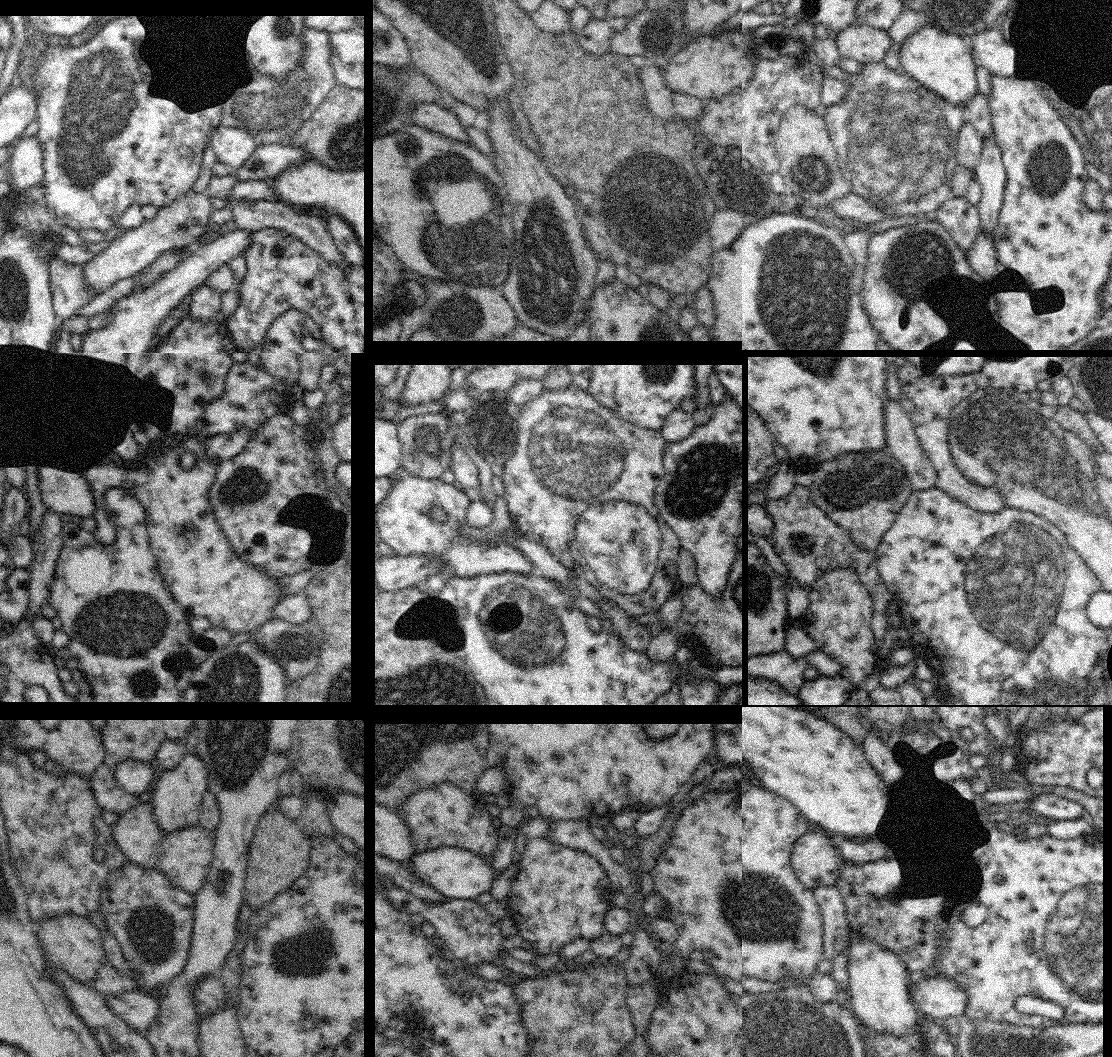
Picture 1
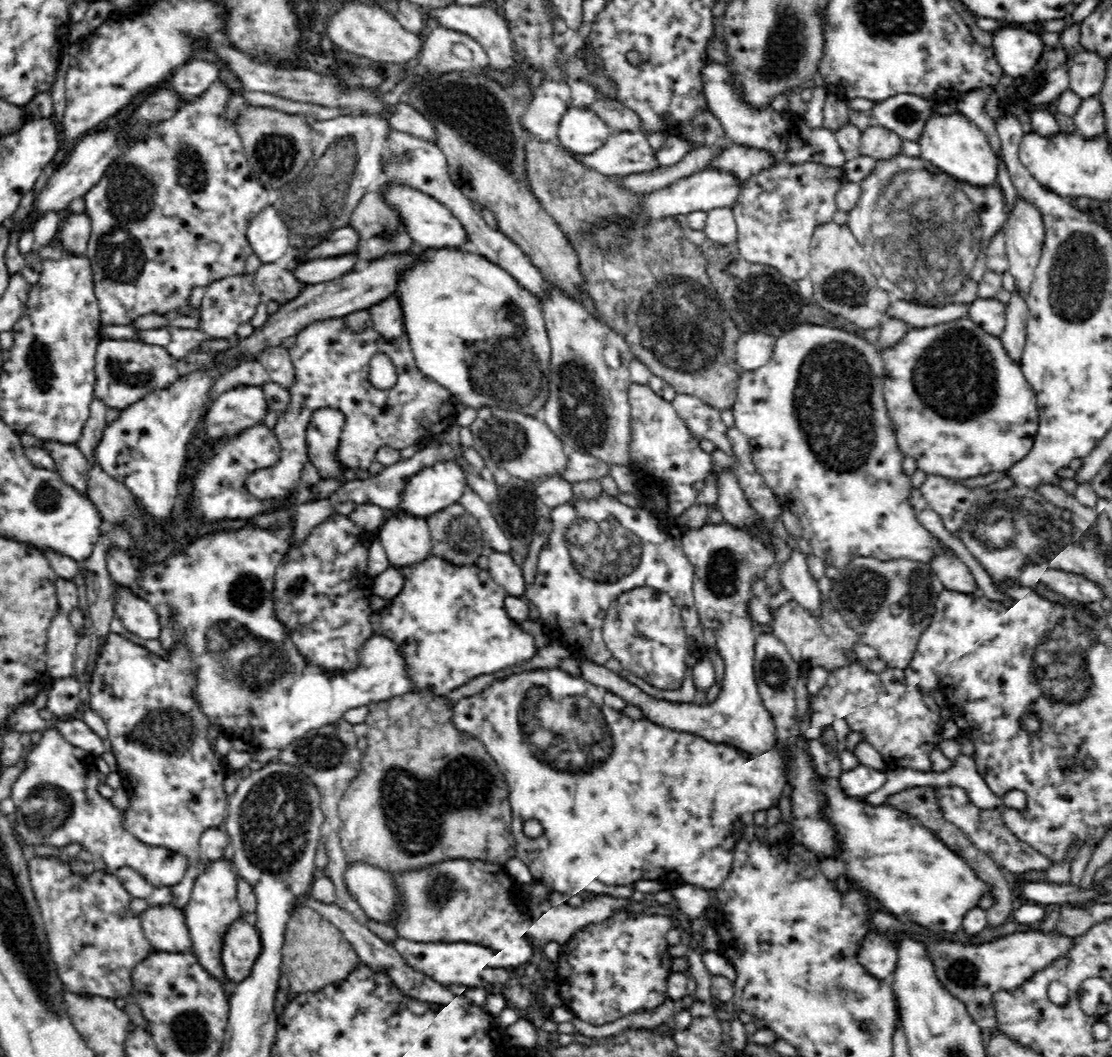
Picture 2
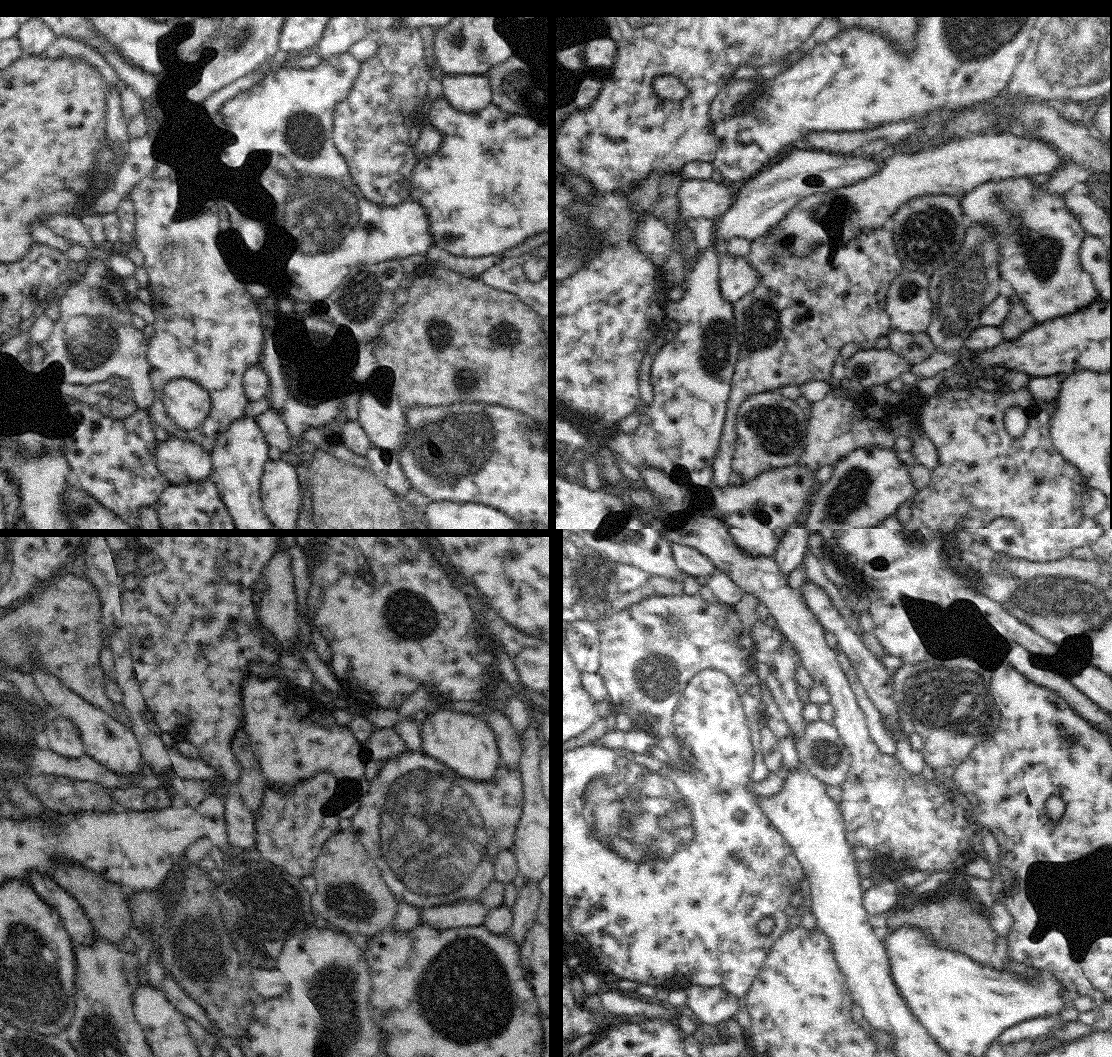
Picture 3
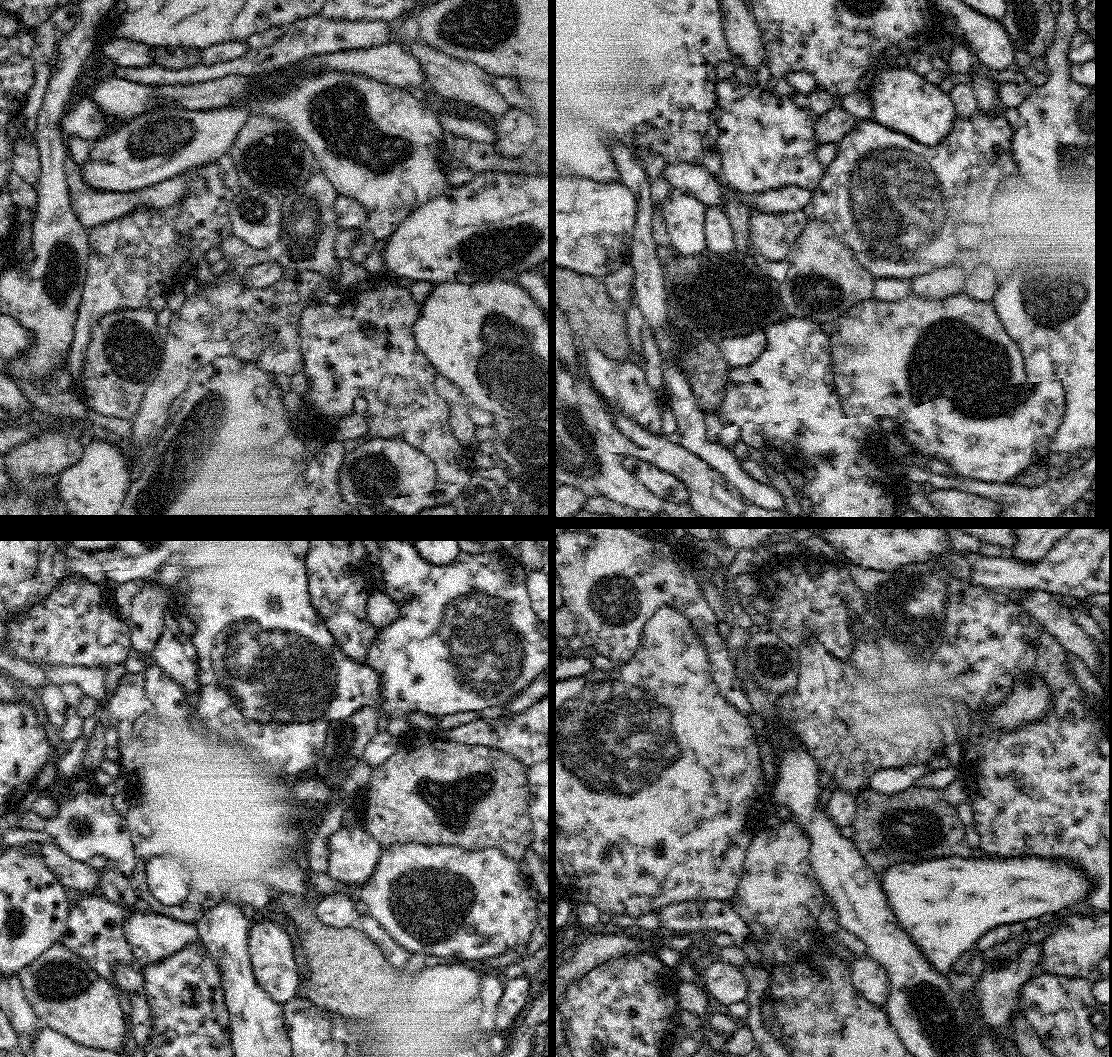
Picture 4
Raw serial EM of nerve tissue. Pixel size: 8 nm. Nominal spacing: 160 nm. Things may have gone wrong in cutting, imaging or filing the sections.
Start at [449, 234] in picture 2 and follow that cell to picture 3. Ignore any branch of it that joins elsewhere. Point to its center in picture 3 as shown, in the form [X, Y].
[1040, 240]

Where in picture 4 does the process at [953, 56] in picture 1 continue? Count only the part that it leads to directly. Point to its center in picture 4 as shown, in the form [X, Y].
[904, 101]

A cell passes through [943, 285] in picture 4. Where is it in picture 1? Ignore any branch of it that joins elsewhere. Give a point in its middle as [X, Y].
[855, 206]

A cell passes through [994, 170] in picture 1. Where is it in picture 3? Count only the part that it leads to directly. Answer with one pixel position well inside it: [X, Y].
[540, 838]

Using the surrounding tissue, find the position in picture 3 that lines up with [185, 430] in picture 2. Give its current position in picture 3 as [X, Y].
[813, 493]

